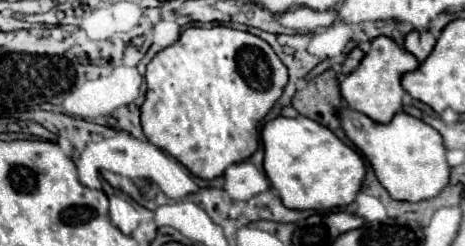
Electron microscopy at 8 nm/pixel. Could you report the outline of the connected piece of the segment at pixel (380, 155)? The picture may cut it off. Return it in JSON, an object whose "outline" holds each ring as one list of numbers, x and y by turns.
{"outline":[[349,108,337,110,337,116,347,138,365,154,377,180,393,200,427,200,437,196,449,184,449,164,445,160,447,150,443,148,443,138,423,120,399,112,389,124,377,124,365,114]]}

